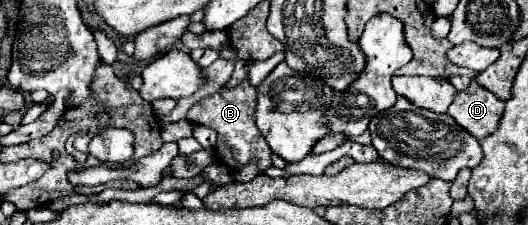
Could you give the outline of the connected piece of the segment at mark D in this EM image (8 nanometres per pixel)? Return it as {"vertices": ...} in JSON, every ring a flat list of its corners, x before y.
{"vertices":[[475,80,465,92,457,92,447,114,477,140,493,134,503,116,505,102]]}

